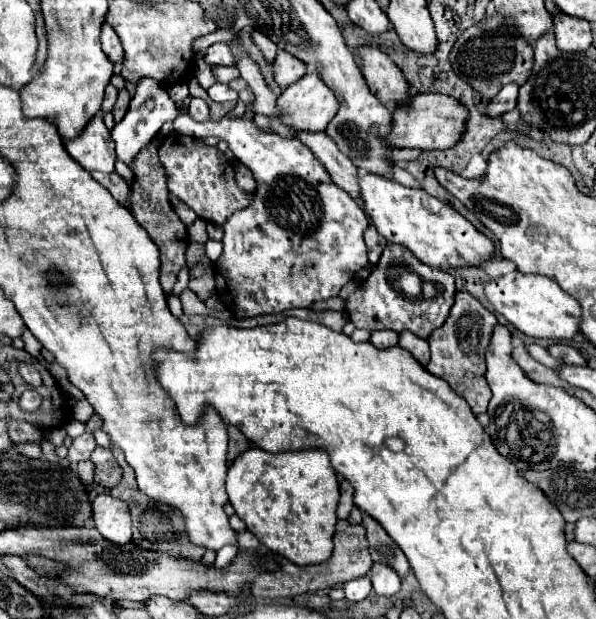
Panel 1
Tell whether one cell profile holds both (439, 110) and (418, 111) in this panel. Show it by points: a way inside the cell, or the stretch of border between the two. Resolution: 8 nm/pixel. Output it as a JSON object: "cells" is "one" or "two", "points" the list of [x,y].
{"cells":"one","points":[[428,114]]}

